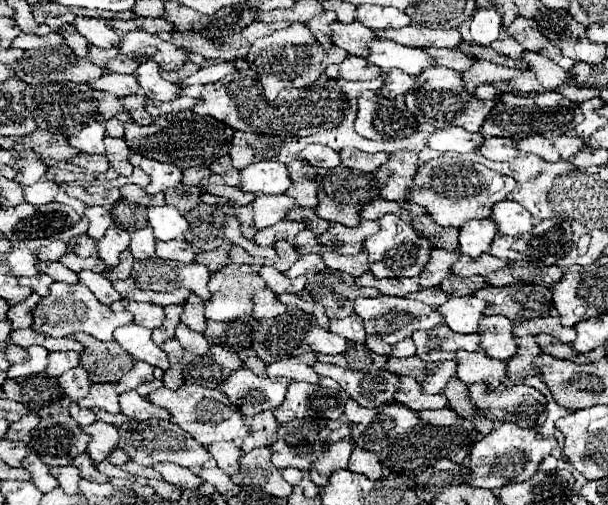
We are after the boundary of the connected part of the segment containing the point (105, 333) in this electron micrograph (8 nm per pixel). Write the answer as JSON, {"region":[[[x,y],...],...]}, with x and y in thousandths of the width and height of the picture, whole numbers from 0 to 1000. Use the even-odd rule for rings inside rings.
{"region":[[[87,560],[84,580],[67,592],[64,608],[54,616],[54,651],[67,655],[84,667],[110,667],[123,663],[130,655],[140,655],[163,675],[186,675],[186,655],[192,648],[219,640],[219,620],[215,616],[199,616],[189,620],[179,604],[169,604],[150,572],[143,572],[133,560],[113,564],[113,560]]]}

